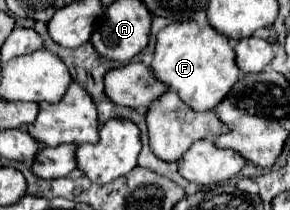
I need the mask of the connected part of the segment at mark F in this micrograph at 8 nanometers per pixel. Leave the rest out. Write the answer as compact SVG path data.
M175 21L157 33L155 53L151 61L153 77L173 89L185 105L195 111L211 111L229 93L239 79L235 65L235 51L229 39L211 29L211 25L197 25L195 21Z

